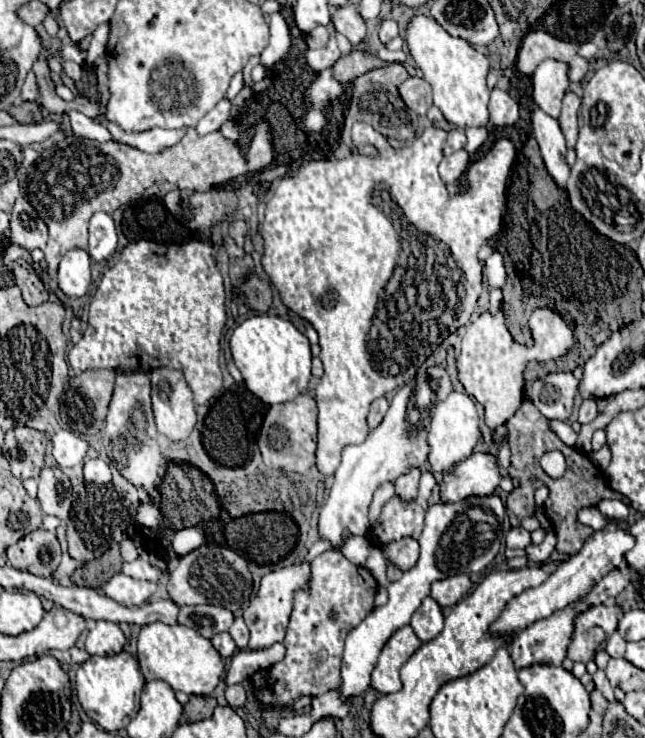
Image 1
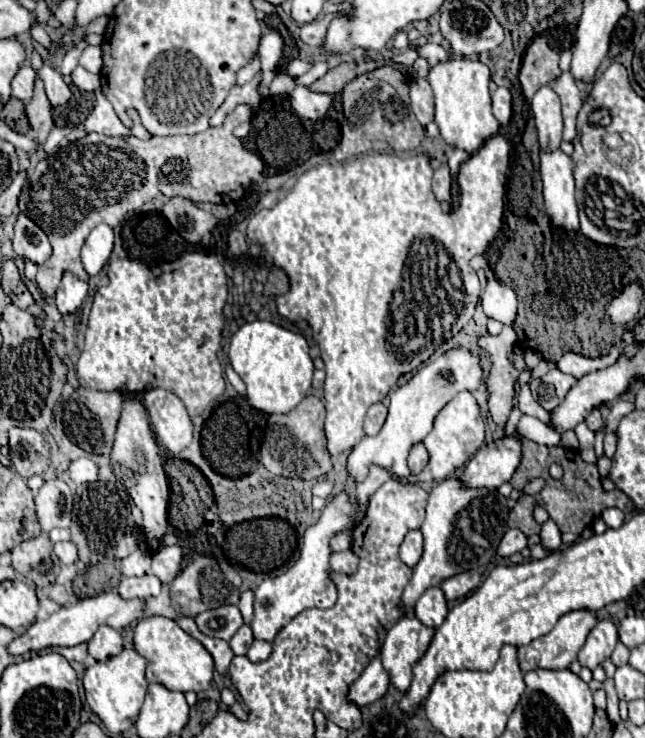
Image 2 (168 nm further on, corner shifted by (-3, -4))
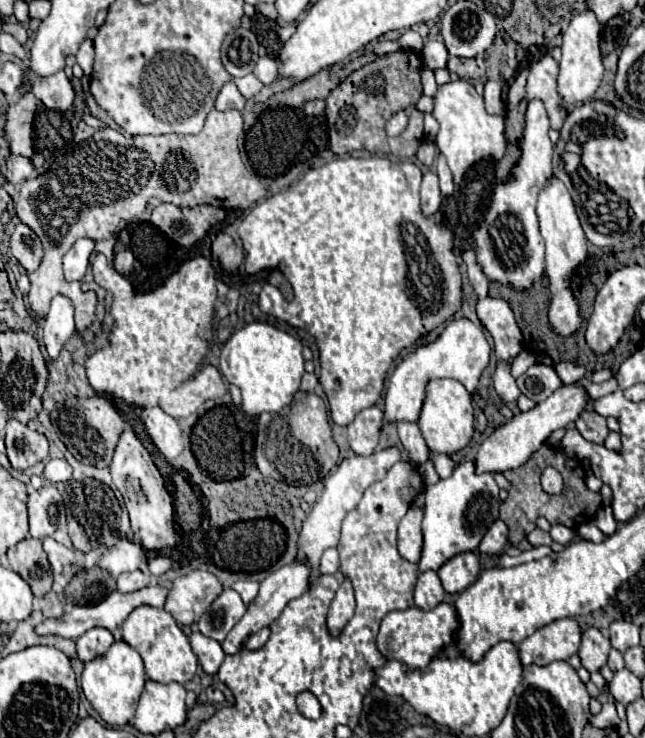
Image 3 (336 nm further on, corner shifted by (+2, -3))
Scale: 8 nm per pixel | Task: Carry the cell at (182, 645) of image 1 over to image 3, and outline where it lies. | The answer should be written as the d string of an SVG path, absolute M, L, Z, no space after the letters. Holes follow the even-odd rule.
M141 605L123 623L123 641L129 643L145 663L145 675L157 683L187 683L195 677L199 659L191 649L187 635L179 629L177 621L165 609Z

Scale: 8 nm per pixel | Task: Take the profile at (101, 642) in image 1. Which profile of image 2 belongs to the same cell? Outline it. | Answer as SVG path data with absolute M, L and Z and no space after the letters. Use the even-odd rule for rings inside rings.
M100 626L88 640L88 654L96 660L108 660L122 652L122 636L110 626Z

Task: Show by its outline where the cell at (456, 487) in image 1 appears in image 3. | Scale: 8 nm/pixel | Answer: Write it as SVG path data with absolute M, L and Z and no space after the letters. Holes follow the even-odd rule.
M571 383L559 387L549 399L535 405L531 411L517 413L511 421L503 423L483 441L475 457L475 473L503 473L507 469L521 467L547 441L547 437L553 431L571 425L583 413L587 401L589 401L587 389L577 383Z

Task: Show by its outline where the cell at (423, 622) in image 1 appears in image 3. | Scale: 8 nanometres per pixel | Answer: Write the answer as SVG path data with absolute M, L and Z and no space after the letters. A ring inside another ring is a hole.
M435 571L419 573L417 585L415 585L415 607L423 611L431 611L439 603L443 603L443 599L445 599L445 591L437 573Z

